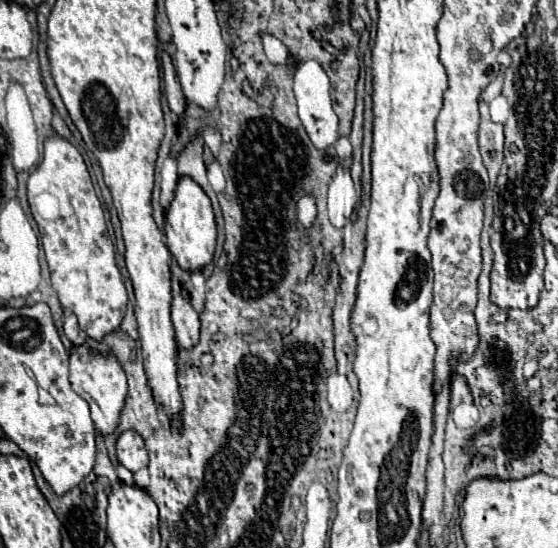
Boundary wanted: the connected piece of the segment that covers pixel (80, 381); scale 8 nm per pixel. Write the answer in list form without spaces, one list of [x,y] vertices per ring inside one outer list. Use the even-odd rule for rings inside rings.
[[[72,351],[72,355],[70,355],[70,383],[72,383],[72,389],[82,399],[88,401],[96,431],[100,435],[110,435],[116,431],[116,427],[120,423],[120,411],[122,411],[124,399],[126,399],[126,375],[124,375],[122,367],[118,367],[118,363],[114,363],[114,359],[102,357],[100,353],[92,353],[92,351],[90,351],[90,355],[92,355],[92,361],[82,363],[80,357],[76,355],[76,351]]]

